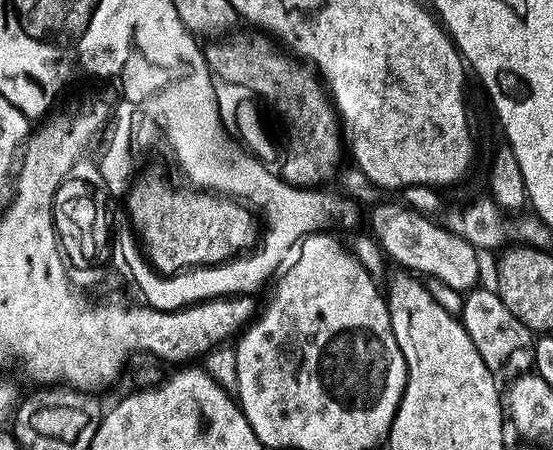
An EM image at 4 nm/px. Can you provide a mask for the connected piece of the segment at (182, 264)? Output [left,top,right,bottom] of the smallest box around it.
[125,170,259,275]

